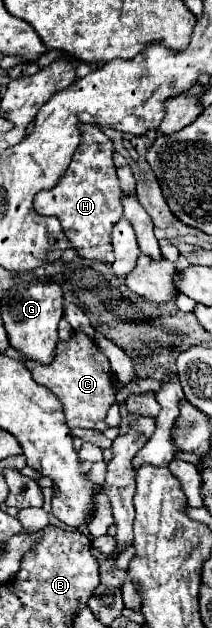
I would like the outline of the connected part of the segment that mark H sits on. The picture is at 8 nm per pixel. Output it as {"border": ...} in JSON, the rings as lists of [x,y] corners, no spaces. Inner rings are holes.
{"border":[[[81,124],[81,144],[79,150],[73,154],[69,168],[65,170],[65,174],[59,178],[59,182],[49,188],[49,190],[41,190],[35,196],[35,210],[43,216],[59,216],[61,218],[61,226],[71,242],[71,246],[85,258],[93,258],[99,262],[113,262],[113,248],[111,248],[111,228],[119,222],[119,218],[123,216],[123,206],[121,206],[121,186],[119,186],[119,178],[113,166],[113,144],[111,140],[93,124]]]}

